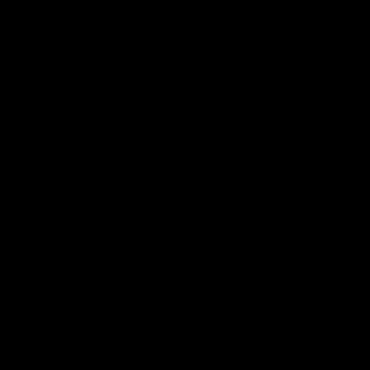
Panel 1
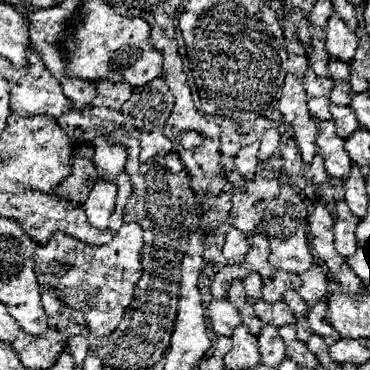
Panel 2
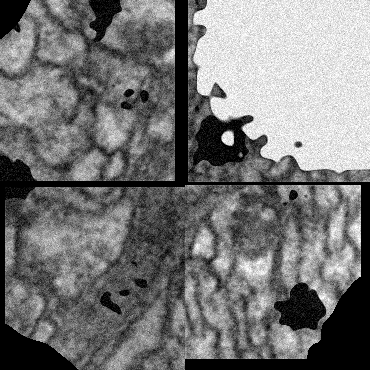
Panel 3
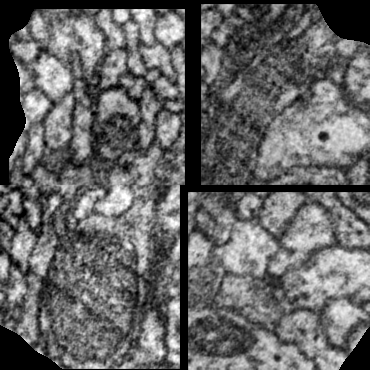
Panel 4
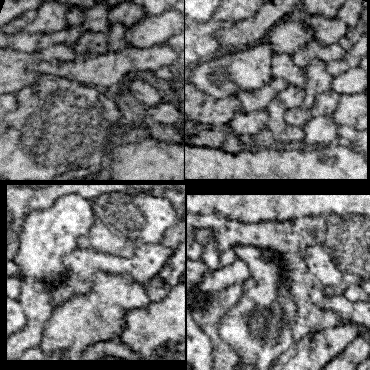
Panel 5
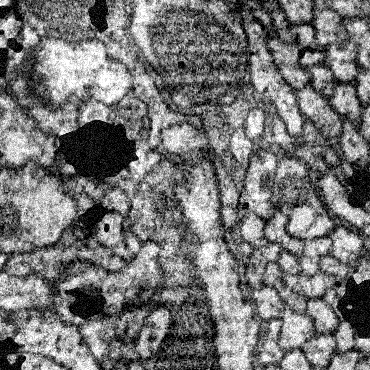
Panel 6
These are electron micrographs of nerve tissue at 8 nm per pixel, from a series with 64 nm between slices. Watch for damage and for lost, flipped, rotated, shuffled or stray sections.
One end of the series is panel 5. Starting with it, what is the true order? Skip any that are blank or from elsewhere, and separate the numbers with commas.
5, 6, 2, 3, 4

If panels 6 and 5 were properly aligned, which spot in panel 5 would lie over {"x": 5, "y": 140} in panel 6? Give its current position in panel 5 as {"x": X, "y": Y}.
{"x": 97, "y": 334}

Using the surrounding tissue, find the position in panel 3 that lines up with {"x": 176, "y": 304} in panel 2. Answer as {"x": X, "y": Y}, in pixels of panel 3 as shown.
{"x": 143, "y": 297}

